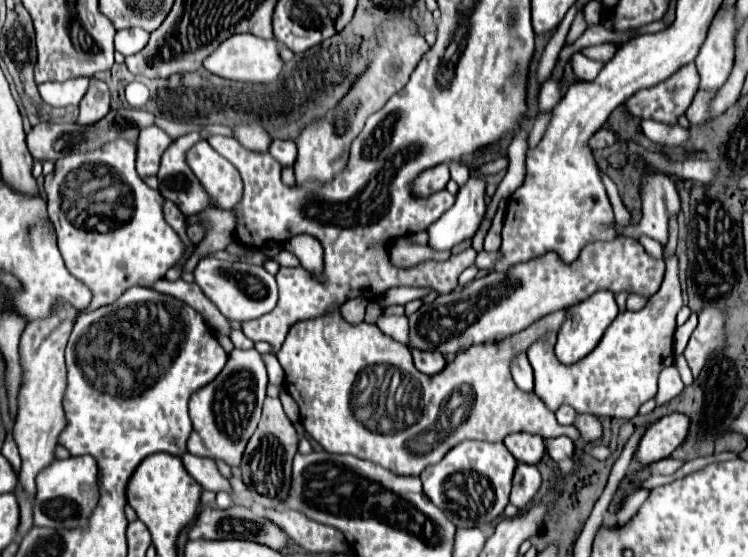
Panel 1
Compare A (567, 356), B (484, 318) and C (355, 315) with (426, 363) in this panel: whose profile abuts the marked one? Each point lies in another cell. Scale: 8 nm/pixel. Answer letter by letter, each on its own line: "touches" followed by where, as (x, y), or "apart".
A: apart
B: touches (428, 350)
C: apart

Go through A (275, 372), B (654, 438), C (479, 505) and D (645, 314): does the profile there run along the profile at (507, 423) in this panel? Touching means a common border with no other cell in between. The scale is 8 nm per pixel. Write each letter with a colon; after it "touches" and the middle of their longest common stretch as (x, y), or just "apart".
A: touches (281, 367)
B: apart
C: touches (456, 445)
D: touches (542, 402)

